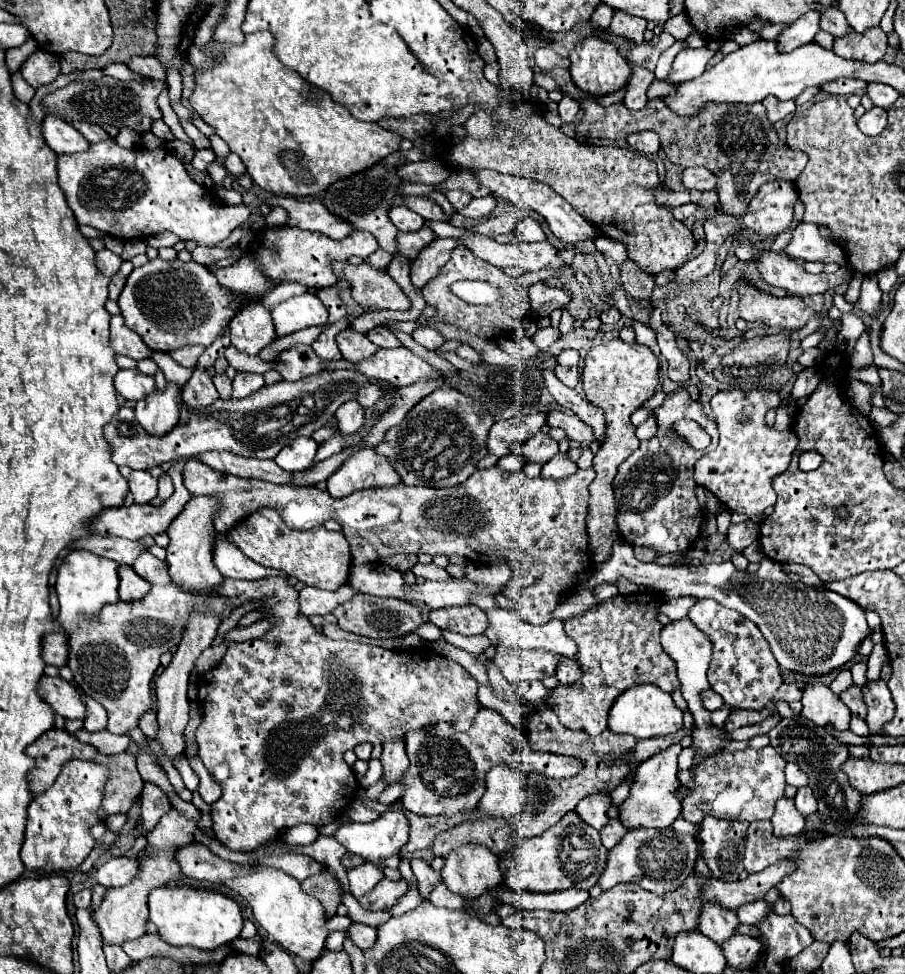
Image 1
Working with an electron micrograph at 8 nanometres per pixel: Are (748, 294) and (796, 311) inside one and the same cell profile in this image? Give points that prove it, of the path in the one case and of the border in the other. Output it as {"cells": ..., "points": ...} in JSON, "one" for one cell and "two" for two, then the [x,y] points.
{"cells":"one","points":[[771,304]]}

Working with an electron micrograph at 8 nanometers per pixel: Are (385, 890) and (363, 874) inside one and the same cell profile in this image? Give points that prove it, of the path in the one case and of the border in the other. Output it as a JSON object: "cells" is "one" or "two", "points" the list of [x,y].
{"cells":"two","points":[[358,898],[363,897],[370,889],[373,889],[376,883],[379,883],[385,876]]}

